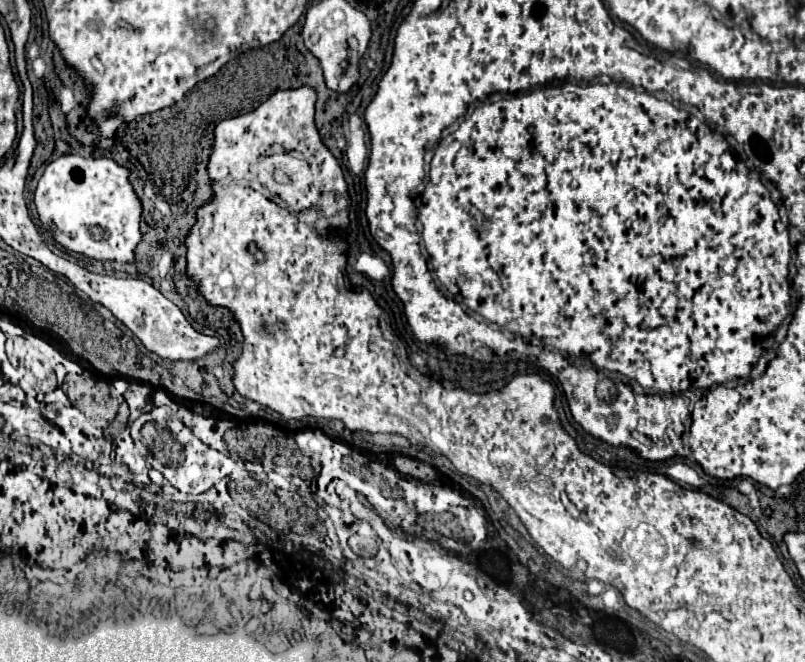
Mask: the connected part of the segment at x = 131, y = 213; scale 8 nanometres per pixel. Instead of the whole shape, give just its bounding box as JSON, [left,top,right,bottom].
[35,154,143,262]

